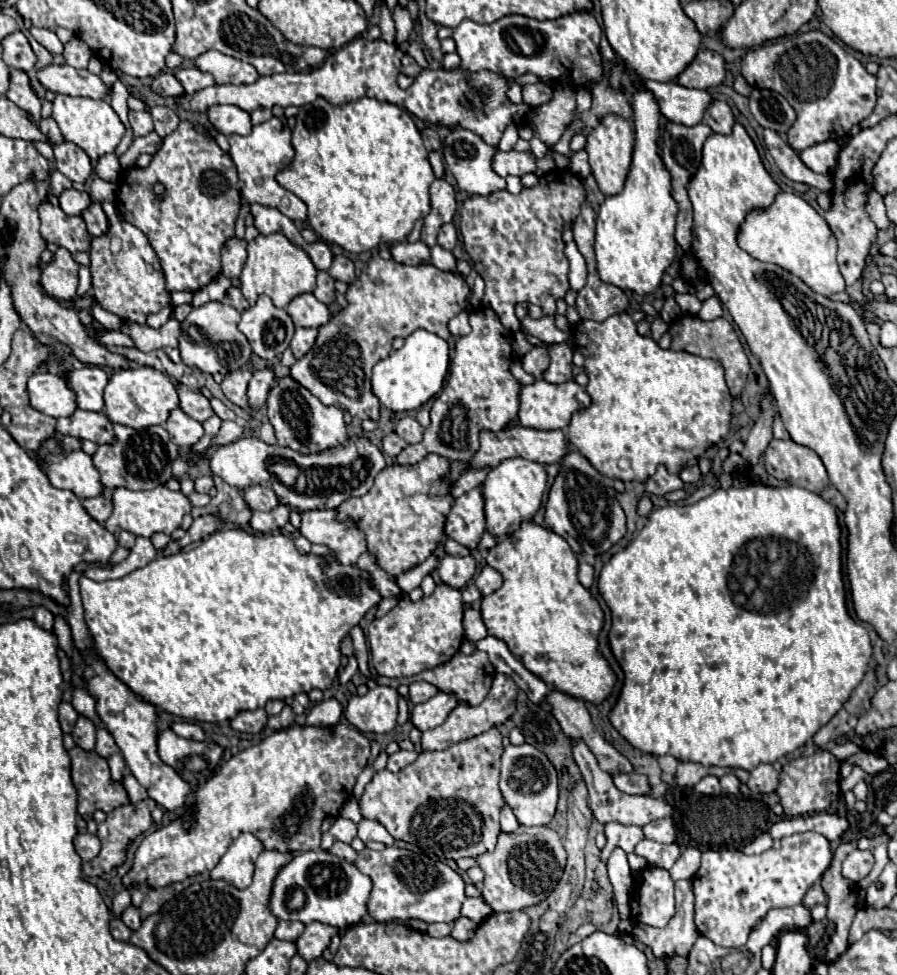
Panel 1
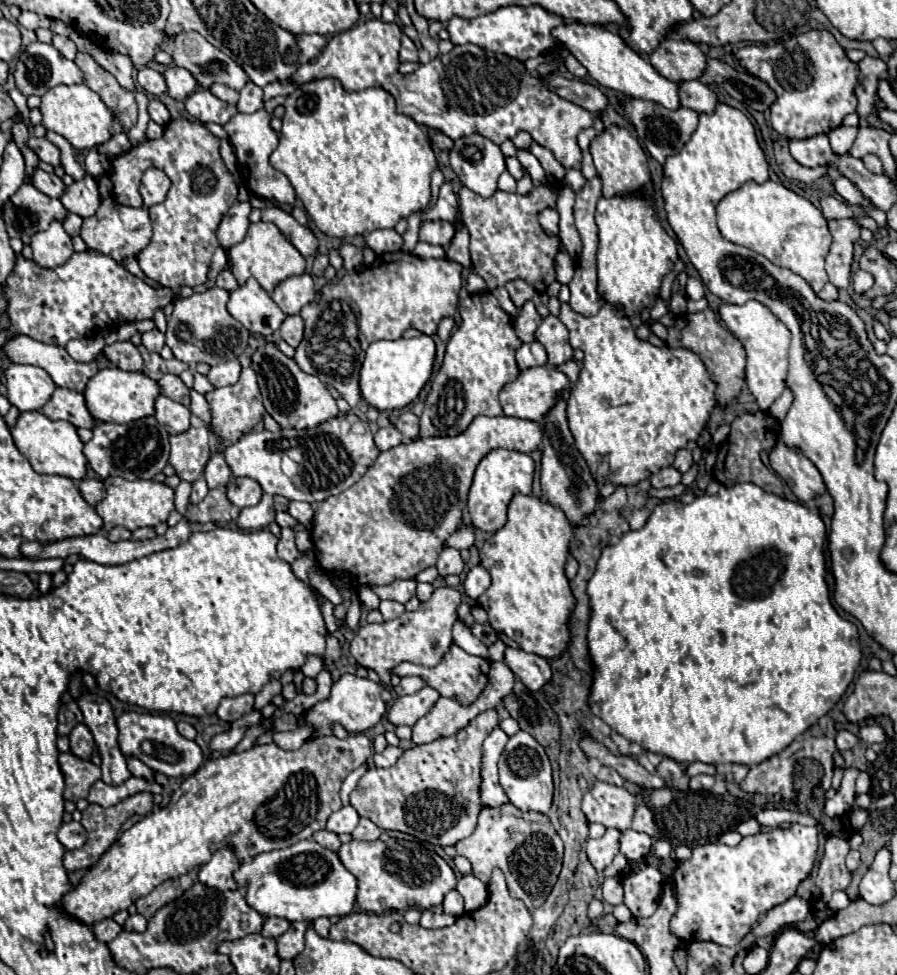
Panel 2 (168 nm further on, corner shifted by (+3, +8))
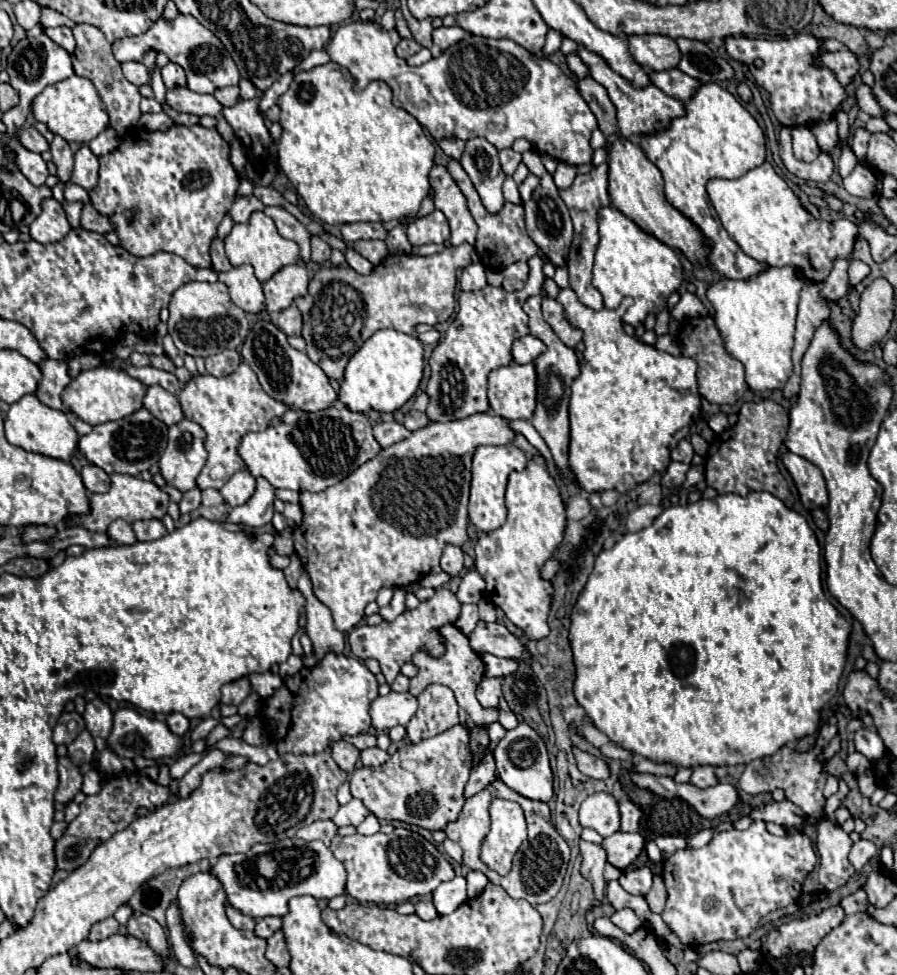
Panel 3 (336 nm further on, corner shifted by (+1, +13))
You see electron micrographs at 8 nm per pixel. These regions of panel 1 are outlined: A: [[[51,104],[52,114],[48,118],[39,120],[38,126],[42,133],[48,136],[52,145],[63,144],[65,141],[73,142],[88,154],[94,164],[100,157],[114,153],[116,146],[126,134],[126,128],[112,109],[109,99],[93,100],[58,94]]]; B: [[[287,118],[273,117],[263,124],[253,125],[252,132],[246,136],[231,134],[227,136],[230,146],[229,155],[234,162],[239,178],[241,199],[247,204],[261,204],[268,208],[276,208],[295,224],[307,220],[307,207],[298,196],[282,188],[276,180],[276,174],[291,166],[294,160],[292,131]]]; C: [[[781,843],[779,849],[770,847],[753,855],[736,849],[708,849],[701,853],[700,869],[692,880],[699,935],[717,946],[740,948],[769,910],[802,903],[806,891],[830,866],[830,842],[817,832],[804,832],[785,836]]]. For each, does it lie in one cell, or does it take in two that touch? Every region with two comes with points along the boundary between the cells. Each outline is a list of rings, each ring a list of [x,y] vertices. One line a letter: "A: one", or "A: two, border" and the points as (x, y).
A: two, border (51, 114), (58, 127), (65, 140)
B: one
C: one

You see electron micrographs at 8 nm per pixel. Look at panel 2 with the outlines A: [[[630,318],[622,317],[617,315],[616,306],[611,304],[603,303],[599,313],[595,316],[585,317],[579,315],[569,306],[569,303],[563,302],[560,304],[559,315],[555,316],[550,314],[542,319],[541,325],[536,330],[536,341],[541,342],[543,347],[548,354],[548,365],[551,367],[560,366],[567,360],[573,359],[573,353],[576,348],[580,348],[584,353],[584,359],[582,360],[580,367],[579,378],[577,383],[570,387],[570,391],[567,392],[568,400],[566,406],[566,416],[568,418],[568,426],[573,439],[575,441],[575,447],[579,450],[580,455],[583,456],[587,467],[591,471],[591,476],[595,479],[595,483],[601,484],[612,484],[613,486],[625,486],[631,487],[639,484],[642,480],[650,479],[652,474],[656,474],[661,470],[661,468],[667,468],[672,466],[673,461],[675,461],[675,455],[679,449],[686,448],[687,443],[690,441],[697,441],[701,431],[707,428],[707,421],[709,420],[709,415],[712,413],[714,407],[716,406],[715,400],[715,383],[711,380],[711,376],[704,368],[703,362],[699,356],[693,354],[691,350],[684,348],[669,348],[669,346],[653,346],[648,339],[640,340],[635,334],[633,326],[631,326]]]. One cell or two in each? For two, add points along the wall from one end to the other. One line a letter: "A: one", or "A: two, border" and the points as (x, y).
A: two, border (558, 316), (558, 319), (568, 332), (568, 342), (574, 348)

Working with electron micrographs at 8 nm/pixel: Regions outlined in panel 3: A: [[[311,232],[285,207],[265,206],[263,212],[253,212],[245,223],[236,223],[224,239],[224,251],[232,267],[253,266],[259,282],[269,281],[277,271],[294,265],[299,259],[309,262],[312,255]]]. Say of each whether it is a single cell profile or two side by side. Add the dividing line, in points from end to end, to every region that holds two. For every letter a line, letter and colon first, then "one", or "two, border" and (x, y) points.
A: two, border (261, 212), (274, 222), (276, 229), (283, 236), (297, 245), (300, 258)

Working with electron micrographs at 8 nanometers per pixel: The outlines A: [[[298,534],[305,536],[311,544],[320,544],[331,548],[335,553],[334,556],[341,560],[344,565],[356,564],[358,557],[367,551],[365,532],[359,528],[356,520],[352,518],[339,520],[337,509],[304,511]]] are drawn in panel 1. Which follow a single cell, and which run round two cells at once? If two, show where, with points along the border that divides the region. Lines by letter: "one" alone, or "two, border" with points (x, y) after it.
A: one

